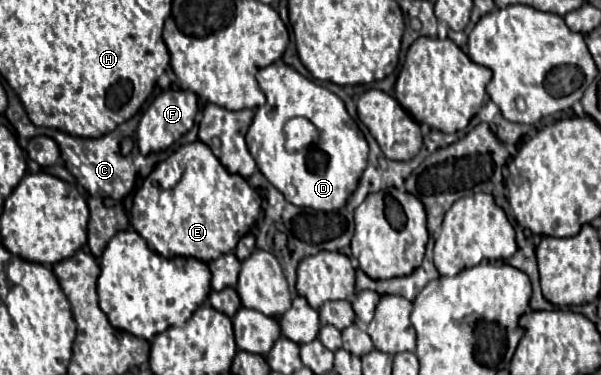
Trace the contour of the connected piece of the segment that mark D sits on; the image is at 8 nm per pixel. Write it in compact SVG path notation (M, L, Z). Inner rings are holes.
M273 63L267 69L261 69L257 73L257 83L265 93L267 103L255 111L255 119L247 131L247 147L259 171L297 207L311 207L317 211L345 207L367 167L369 145L357 123L349 117L343 101L285 63ZM291 117L307 117L319 129L323 143L301 153L287 153L283 125Z

